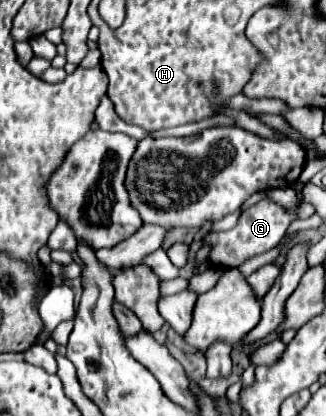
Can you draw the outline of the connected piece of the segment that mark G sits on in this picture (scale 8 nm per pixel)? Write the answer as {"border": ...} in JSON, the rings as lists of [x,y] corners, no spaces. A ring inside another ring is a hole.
{"border":[[[261,198],[257,204],[249,206],[247,210],[243,210],[239,222],[235,228],[225,230],[225,232],[209,232],[203,238],[203,246],[209,246],[209,260],[217,270],[229,270],[229,268],[237,268],[241,266],[245,260],[263,254],[271,248],[275,248],[283,236],[287,234],[289,224],[300,217],[299,210],[287,210],[283,206],[279,206],[277,202],[269,200],[269,198]]]}

